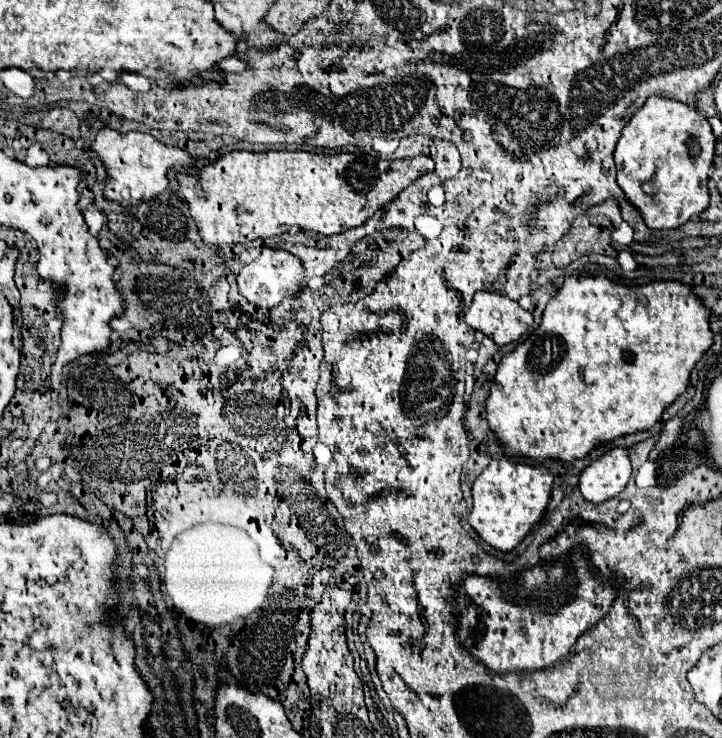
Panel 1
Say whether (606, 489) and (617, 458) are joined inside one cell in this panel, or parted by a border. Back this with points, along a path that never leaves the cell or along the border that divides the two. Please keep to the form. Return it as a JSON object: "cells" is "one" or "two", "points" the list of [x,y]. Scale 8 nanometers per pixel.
{"cells":"one","points":[[609,489],[623,480]]}

